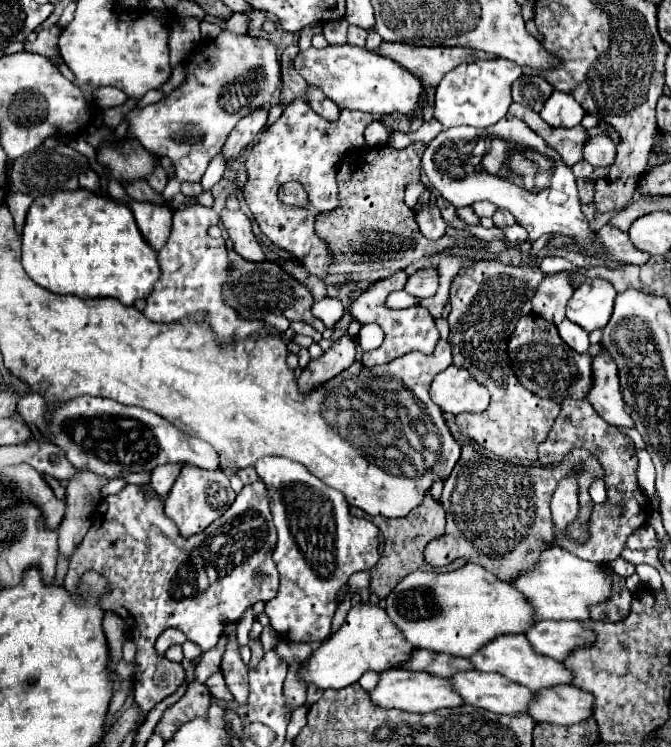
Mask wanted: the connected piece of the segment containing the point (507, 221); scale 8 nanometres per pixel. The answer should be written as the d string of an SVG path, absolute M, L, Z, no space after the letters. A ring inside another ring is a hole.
M497 208L495 214L493 214L493 222L495 222L497 228L501 228L501 226L511 226L511 224L515 224L515 218L511 216L511 212L507 212L507 210L503 210L503 208Z

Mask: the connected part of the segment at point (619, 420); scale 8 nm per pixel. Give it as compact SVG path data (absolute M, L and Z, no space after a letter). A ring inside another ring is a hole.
M601 350L599 356L593 360L593 388L587 400L607 424L617 428L633 428L635 424L619 390L621 386L617 372L619 370L615 360L611 360L611 354L607 354L607 350Z

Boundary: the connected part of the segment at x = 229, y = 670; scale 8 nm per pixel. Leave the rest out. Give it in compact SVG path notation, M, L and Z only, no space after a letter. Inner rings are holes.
M223 620L225 622L225 632L227 632L227 648L223 652L221 660L221 672L225 676L225 682L229 690L235 696L235 702L247 704L247 666L241 662L239 656L239 646L235 640L235 622Z

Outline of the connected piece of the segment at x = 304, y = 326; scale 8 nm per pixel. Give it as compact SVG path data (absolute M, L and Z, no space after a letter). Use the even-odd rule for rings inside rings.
M291 322L291 330L295 334L305 334L305 336L311 336L313 342L319 342L321 340L321 332L317 332L311 324L307 322Z

